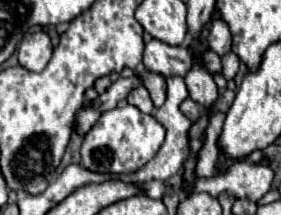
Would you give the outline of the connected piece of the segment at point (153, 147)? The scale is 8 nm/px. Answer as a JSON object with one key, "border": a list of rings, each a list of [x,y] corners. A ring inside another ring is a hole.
{"border":[[[133,105],[115,107],[111,111],[105,111],[91,127],[91,131],[83,137],[81,167],[87,171],[111,173],[111,175],[133,173],[141,167],[141,163],[145,165],[155,157],[155,151],[159,151],[163,139],[165,139],[165,129],[153,115],[145,115]]]}

